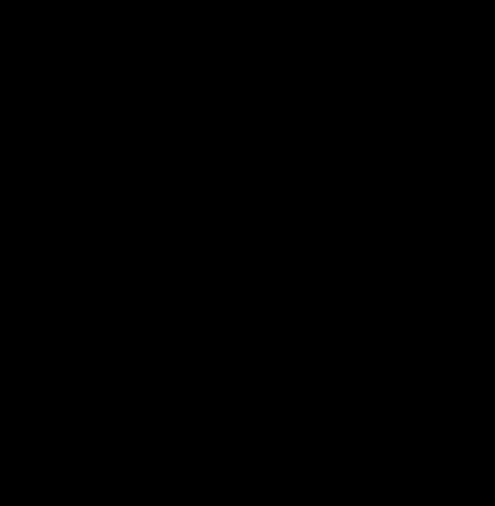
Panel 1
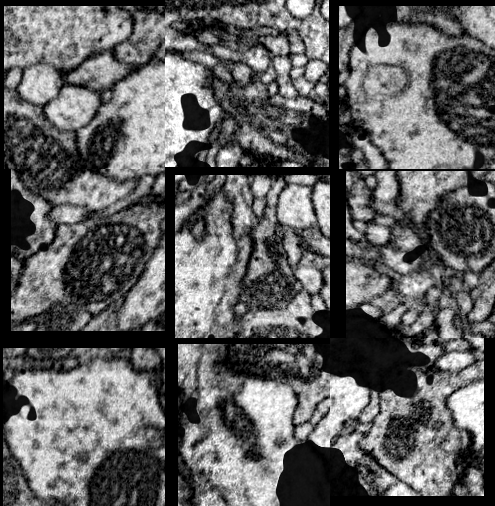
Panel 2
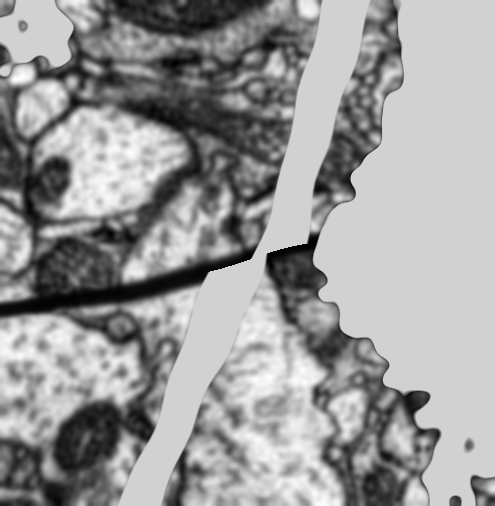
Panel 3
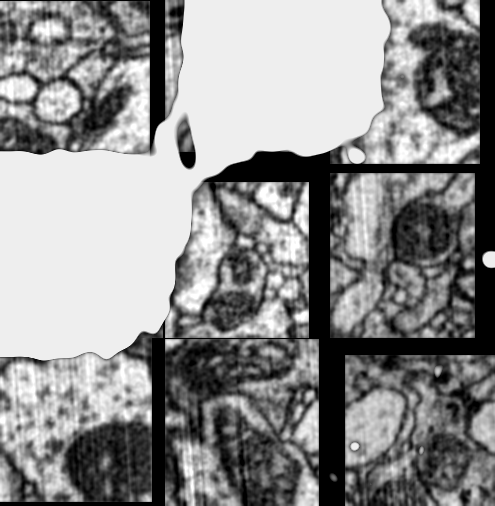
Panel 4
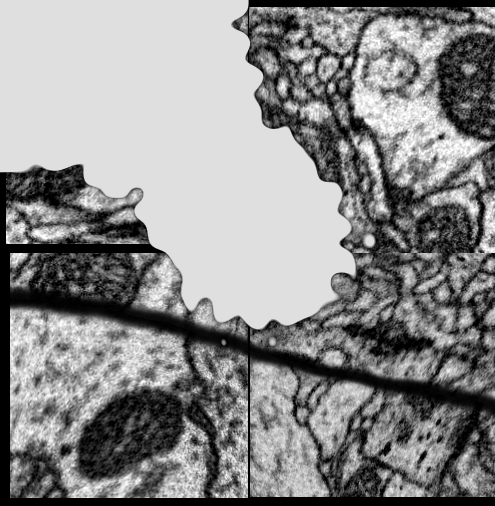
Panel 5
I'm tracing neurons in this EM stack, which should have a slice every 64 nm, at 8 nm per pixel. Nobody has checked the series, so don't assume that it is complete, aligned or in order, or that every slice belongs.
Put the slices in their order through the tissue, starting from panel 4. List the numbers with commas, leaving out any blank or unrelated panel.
4, 2, 5, 3

